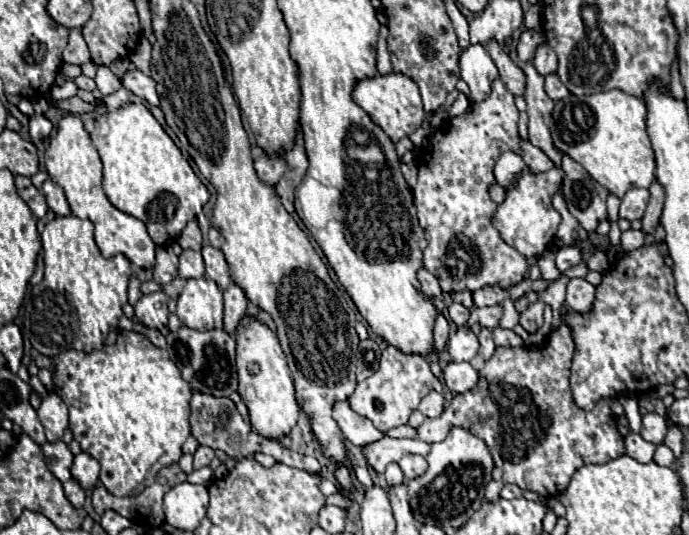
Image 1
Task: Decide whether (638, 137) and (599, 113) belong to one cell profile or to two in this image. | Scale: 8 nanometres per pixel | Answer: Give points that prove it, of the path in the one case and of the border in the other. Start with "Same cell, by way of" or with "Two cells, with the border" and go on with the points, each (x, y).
Same cell, by way of (619, 130)

